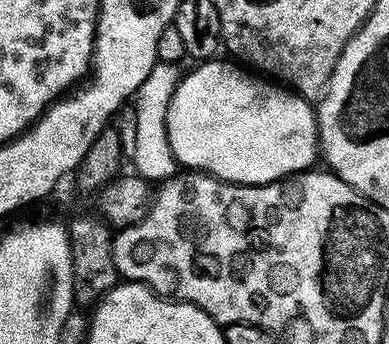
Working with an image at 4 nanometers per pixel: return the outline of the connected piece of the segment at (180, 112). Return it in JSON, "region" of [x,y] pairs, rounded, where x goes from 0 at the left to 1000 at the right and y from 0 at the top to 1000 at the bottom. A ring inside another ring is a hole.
{"region":[[[568,174],[514,180],[504,192],[509,201],[491,203],[478,224],[458,233],[455,262],[434,291],[424,366],[458,483],[486,497],[540,503],[566,526],[591,526],[599,538],[684,538],[807,488],[820,468],[807,308],[730,244],[653,218],[596,174]]]}

